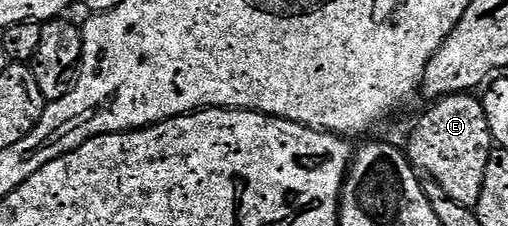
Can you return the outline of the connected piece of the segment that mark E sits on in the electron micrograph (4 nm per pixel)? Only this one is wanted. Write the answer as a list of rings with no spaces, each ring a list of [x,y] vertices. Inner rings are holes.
[[[471,93],[447,95],[441,100],[432,102],[430,106],[431,108],[416,121],[415,128],[407,139],[406,158],[416,172],[424,171],[429,177],[427,179],[438,186],[451,201],[464,205],[474,204],[479,195],[479,186],[482,184],[483,170],[489,154],[487,122],[483,117],[480,100]]]

